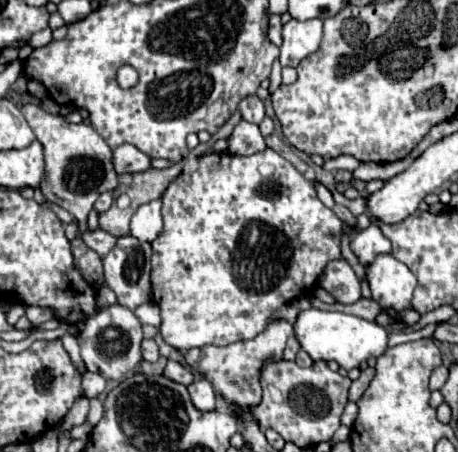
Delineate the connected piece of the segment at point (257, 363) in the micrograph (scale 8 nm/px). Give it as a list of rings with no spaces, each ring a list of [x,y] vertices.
[[[272,320],[268,324],[268,328],[252,340],[240,340],[240,342],[234,342],[232,346],[224,346],[224,348],[220,348],[220,346],[192,348],[184,354],[184,358],[186,358],[188,366],[192,366],[200,374],[204,374],[204,378],[210,380],[214,384],[216,392],[224,394],[224,398],[228,398],[228,402],[236,402],[236,406],[248,406],[248,410],[250,410],[250,408],[260,404],[260,394],[262,394],[260,370],[268,362],[282,360],[286,340],[292,334],[294,334],[294,328],[290,322]]]

